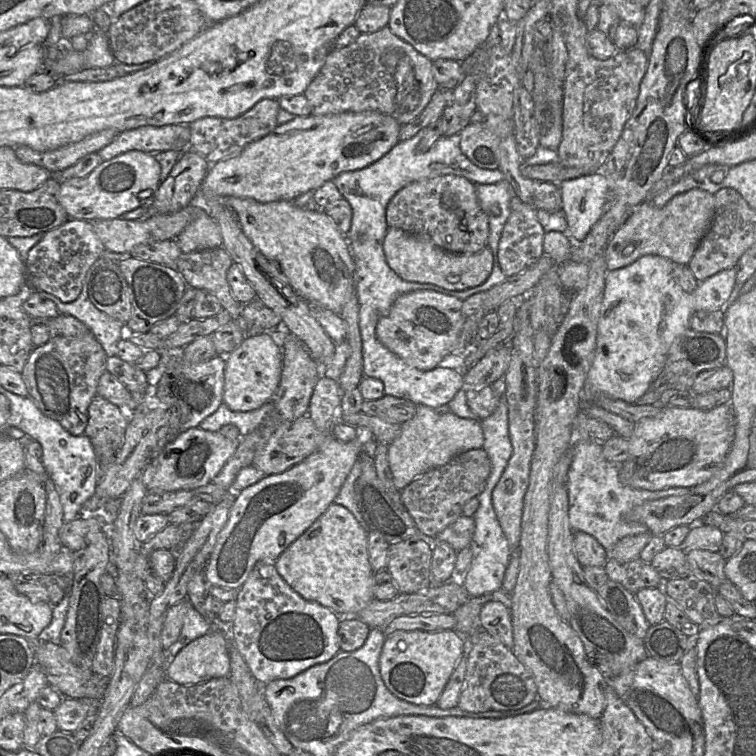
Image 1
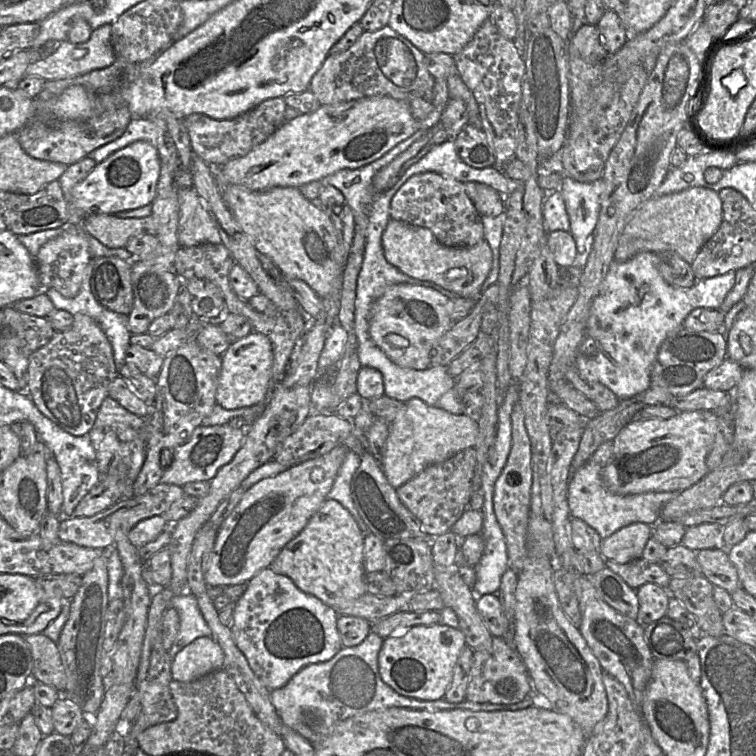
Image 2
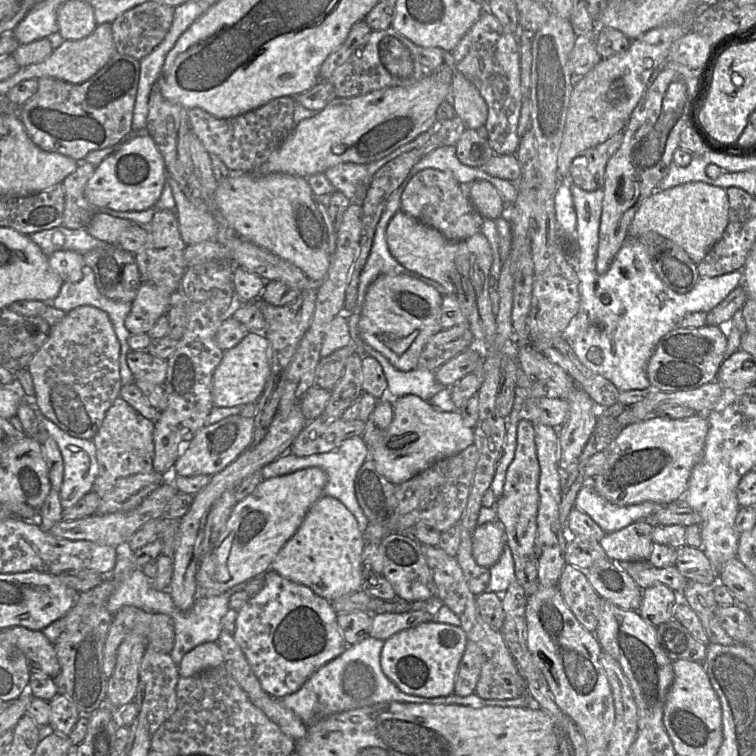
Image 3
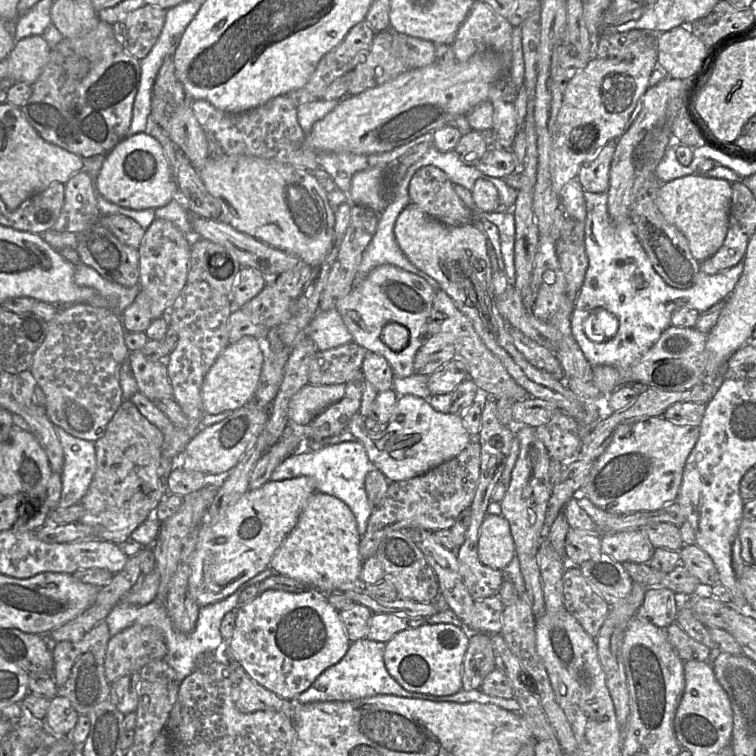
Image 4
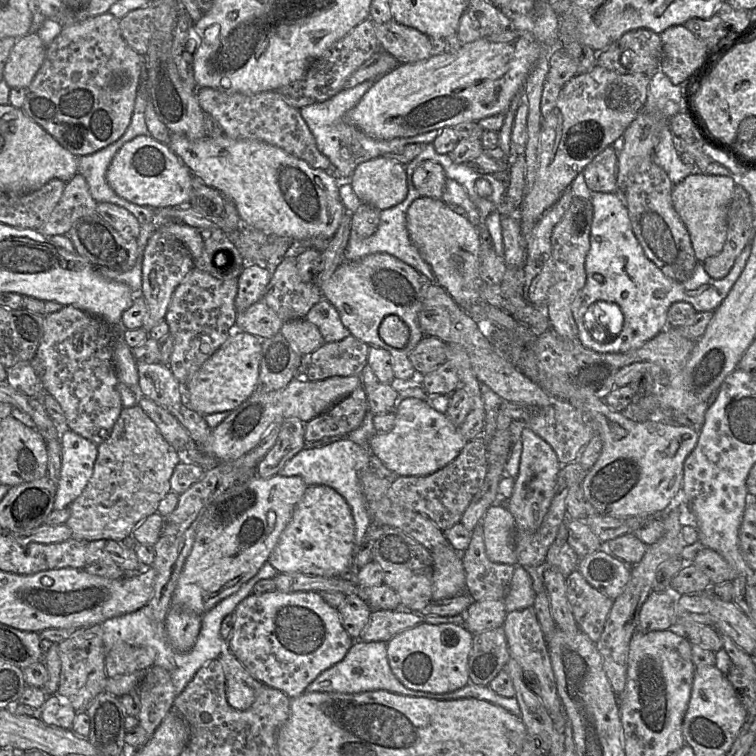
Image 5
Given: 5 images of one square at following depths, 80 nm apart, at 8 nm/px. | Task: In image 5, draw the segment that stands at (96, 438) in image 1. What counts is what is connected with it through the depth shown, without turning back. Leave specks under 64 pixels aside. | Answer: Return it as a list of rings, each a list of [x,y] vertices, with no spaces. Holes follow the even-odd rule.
[[[138,405],[122,409],[109,438],[97,447],[98,456],[93,474],[80,496],[69,505],[70,516],[65,525],[71,530],[71,539],[113,540],[121,543],[132,537],[134,529],[147,517],[157,513],[160,501],[171,492],[171,476],[183,458]]]

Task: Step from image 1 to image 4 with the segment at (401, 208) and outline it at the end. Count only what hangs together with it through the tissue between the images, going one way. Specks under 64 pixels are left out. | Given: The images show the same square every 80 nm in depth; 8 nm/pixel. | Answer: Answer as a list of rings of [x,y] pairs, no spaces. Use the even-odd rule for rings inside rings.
[[[424,166],[415,172],[409,183],[410,203],[448,226],[473,223],[472,210],[461,201],[453,186],[441,169]]]

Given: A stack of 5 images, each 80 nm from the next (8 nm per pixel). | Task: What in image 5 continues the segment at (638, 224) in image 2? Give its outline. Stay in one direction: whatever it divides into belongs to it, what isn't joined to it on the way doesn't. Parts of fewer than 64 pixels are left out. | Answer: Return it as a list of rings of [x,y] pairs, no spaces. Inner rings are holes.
[[[696,173],[687,176],[672,189],[674,209],[689,232],[695,257],[700,263],[717,255],[724,246],[728,208],[735,186],[733,177]]]

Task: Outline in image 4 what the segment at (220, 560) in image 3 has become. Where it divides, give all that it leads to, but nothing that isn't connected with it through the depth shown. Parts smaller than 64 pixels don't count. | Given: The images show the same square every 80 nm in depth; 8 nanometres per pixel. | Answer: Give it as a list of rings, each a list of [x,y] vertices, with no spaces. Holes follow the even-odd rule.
[[[309,476],[268,481],[255,490],[248,490],[223,514],[201,523],[195,551],[190,561],[188,592],[191,599],[201,608],[221,601],[235,593],[244,583],[270,566],[270,560],[285,538],[297,524],[307,501],[317,491],[315,480]]]

